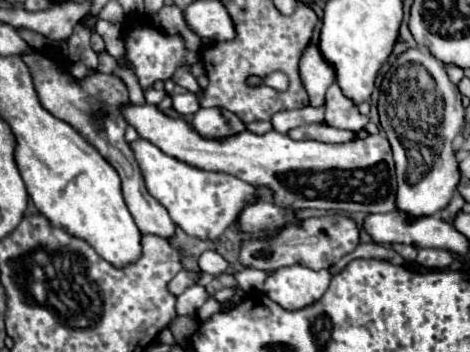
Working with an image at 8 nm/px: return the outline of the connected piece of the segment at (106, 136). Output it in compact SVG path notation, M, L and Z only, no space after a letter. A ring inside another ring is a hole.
M32 50L28 54L20 54L20 58L26 62L32 80L34 80L34 88L38 92L40 104L54 114L60 120L66 120L76 132L80 132L80 136L90 142L106 162L110 162L116 172L122 178L122 194L126 200L126 206L130 210L130 214L134 216L138 228L142 234L154 234L160 238L170 240L176 234L176 224L170 220L166 208L162 204L158 204L146 190L144 186L144 178L142 172L136 164L136 158L128 146L128 142L124 140L124 132L128 122L122 116L122 108L130 104L128 100L128 88L122 82L122 78L114 76L114 74L102 74L102 72L92 72L90 76L86 76L84 80L74 80L64 62L50 58L48 54L40 52L40 50Z

